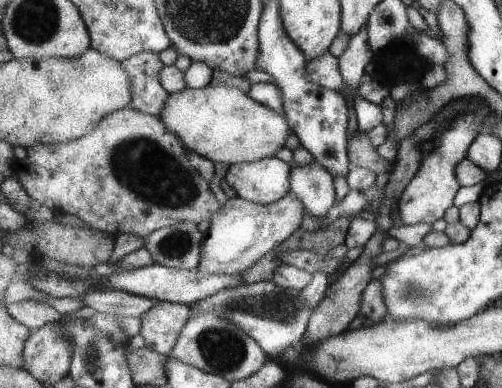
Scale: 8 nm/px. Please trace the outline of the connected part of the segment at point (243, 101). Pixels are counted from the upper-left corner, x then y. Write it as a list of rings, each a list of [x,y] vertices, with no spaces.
[[[225,85],[204,88],[185,88],[170,93],[163,108],[161,119],[165,125],[181,140],[189,152],[197,152],[213,161],[221,161],[229,166],[256,162],[273,157],[277,149],[285,147],[291,126],[286,115],[255,101],[245,90]]]

